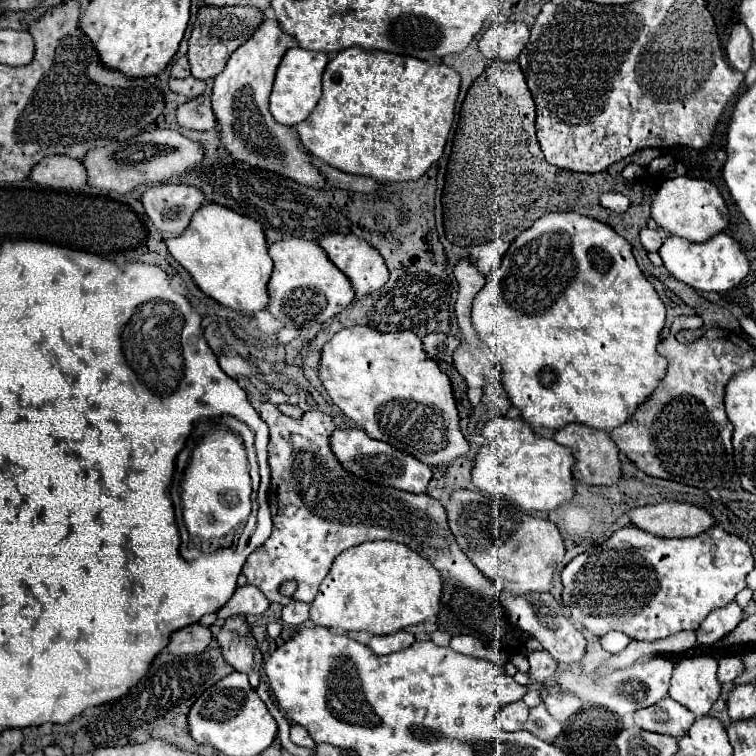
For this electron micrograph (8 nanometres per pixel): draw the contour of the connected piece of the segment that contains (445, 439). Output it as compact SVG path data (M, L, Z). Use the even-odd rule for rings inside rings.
M355 325L325 343L319 377L331 401L369 437L421 459L429 467L447 467L469 451L459 427L459 409L449 377L425 355L421 339L411 331L375 333Z

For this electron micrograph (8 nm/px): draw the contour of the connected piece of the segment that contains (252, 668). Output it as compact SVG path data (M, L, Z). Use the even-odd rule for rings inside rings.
M235 615L225 619L221 631L217 633L217 643L223 649L225 661L239 673L249 677L253 689L259 687L259 669L263 663L263 655L257 649L253 635L249 633L249 625L243 615Z

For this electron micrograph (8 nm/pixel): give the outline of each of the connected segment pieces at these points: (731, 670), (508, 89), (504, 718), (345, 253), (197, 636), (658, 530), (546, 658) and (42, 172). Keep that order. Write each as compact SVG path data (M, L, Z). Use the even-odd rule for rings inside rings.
M723 657L719 661L719 671L717 671L717 679L721 685L733 683L739 675L743 673L743 663L739 657Z
M493 63L467 91L459 113L459 125L455 129L453 151L447 165L447 183L443 191L443 225L445 237L457 245L469 243L487 243L493 239L513 241L521 231L533 225L545 213L551 211L575 211L579 215L593 217L601 223L607 223L615 233L625 237L633 245L633 255L645 275L653 275L661 279L673 293L677 293L687 305L701 309L705 307L705 317L709 327L725 327L737 329L739 321L723 311L723 319L715 315L715 305L709 305L697 291L685 287L681 281L673 279L665 267L655 267L647 251L639 241L639 231L647 227L649 221L649 205L651 195L639 189L637 181L623 179L621 171L627 163L649 163L655 157L655 149L643 149L635 155L613 163L603 173L569 173L565 169L557 169L549 165L539 149L539 141L535 137L535 103L525 83L525 77L517 65L511 63ZM601 193L623 193L631 201L641 203L643 211L625 211L615 213L605 209L599 203ZM711 319L711 323L709 323Z
M523 701L509 703L497 713L497 721L505 731L521 731L525 729L525 719L529 717L529 709Z
M325 235L319 245L347 275L357 299L365 299L389 281L389 269L377 249L355 235Z
M195 623L173 633L169 639L167 651L173 655L193 655L193 653L205 651L209 643L211 643L211 629Z
M679 501L635 507L627 515L631 525L657 537L695 537L715 523L709 511Z
M543 649L529 653L527 659L529 659L529 665L531 665L529 677L535 683L541 683L541 685L547 683L555 675L555 671L557 671L557 661L553 661L553 657L549 653L545 653Z
M55 155L41 159L33 167L31 181L49 190L77 193L87 187L87 171L81 161L67 155Z

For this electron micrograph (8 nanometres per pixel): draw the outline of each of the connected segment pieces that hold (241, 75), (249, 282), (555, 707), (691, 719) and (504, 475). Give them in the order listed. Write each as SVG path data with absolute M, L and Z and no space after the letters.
M263 17L261 27L257 27L247 43L237 47L237 51L229 57L227 67L215 77L211 95L213 111L217 115L221 141L235 159L253 167L275 171L283 177L291 177L309 187L327 187L323 175L309 163L297 133L291 127L279 125L267 109L275 69L293 41L295 39L291 35L281 31L281 25L275 19Z
M203 203L201 209L193 213L189 227L179 237L167 241L167 249L175 257L175 261L179 261L193 275L199 289L221 305L231 309L243 309L247 313L255 313L267 307L267 281L273 271L273 261L267 253L267 241L261 223L257 223L255 219L237 215L227 207L217 207L217 203Z
M549 693L545 699L545 709L549 711L549 715L557 721L565 721L569 719L579 707L581 707L581 701L569 693Z
M671 697L661 699L661 703L655 703L655 707L645 707L641 711L635 711L635 725L653 731L671 735L675 739L681 739L689 727L695 723L695 715L687 711L681 703L673 701Z
M497 417L491 423L486 423L483 427L483 435L487 443L481 447L475 467L471 471L473 485L481 491L493 493L493 495L503 495L517 505L521 505L525 511L551 511L557 509L559 505L571 501L575 497L575 479L573 479L573 453L569 447L563 447L555 443L553 439L537 435L529 423L525 421L511 421L507 417Z

